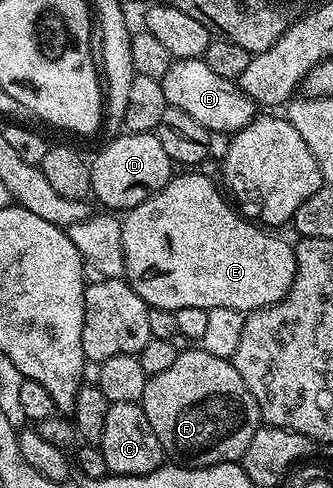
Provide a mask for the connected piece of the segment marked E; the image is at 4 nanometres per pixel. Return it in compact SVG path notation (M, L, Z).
M185 171L182 177L181 174L175 175L159 192L124 214L121 221L124 280L128 281L129 286L144 299L150 309L176 311L183 307L203 307L208 310L231 307L248 314L254 309L262 309L264 305L279 303L295 279L297 254L294 246L276 237L273 234L276 232L266 232L260 224L242 216L226 200L222 190L213 186L211 178L197 172L201 171Z

